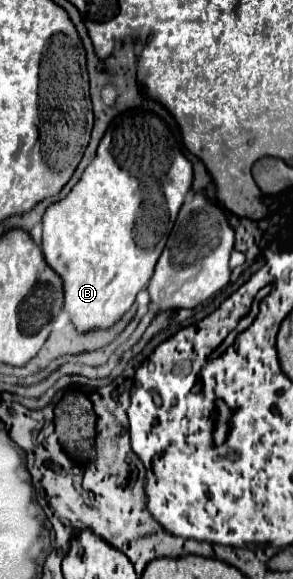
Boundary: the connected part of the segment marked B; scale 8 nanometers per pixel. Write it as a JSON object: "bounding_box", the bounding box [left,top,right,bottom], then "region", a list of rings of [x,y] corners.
{"bounding_box":[42,111,192,333],"region":[[[126,111],[108,127],[94,161],[86,167],[76,187],[62,201],[46,209],[42,219],[44,261],[48,261],[48,267],[62,277],[64,309],[78,333],[110,329],[132,307],[138,291],[148,285],[192,183],[192,165],[182,155],[180,145],[180,139],[172,135],[156,115]]]}

